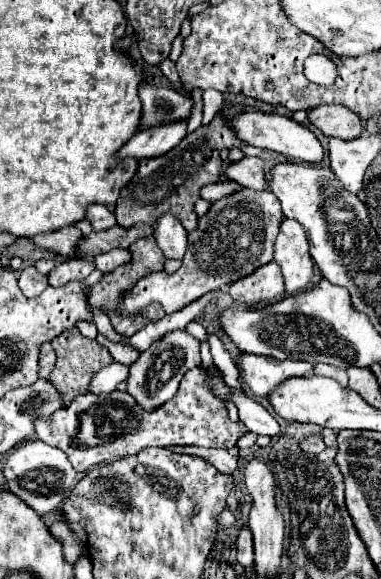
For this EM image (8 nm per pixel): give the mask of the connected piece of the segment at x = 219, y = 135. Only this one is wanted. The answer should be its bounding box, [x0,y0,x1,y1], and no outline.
[113,104,249,230]

